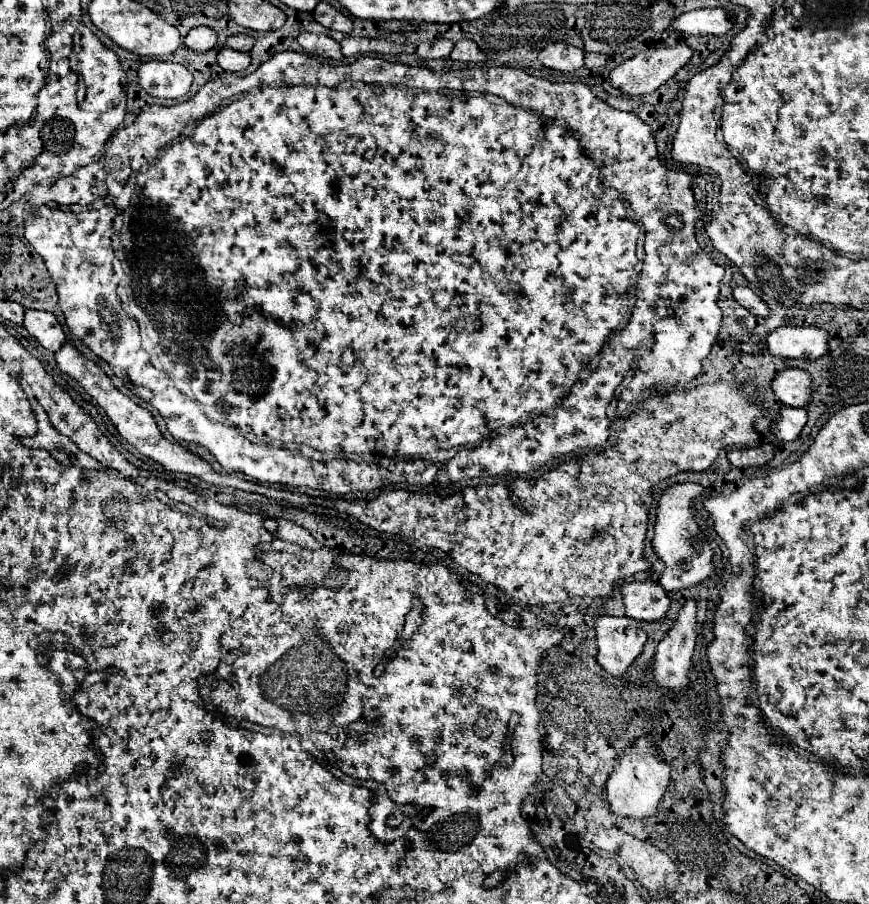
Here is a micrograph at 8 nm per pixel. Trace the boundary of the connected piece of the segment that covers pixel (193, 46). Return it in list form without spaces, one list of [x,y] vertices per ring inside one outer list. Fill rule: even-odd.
[[[197,26],[197,28],[189,30],[189,34],[185,36],[183,44],[189,50],[195,50],[195,52],[207,52],[207,50],[215,48],[217,34],[211,28],[207,28],[207,26]]]

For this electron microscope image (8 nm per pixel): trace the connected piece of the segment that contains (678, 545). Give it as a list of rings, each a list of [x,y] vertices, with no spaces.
[[[673,484],[661,492],[659,504],[657,504],[657,520],[655,520],[655,536],[651,540],[655,554],[659,560],[665,562],[665,570],[659,578],[659,584],[665,588],[665,592],[675,592],[681,588],[689,588],[699,584],[701,580],[715,574],[713,568],[713,552],[695,524],[691,516],[691,500],[697,498],[705,488],[701,484]]]

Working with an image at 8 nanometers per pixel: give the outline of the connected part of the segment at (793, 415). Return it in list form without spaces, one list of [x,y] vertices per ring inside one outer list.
[[[781,406],[779,408],[779,416],[771,424],[771,432],[775,434],[777,440],[791,442],[791,440],[795,440],[799,436],[799,432],[803,430],[805,422],[807,422],[805,408]]]

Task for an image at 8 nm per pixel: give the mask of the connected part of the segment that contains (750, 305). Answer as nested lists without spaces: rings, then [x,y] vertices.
[[[733,286],[733,298],[755,316],[769,316],[767,304],[747,286]]]

